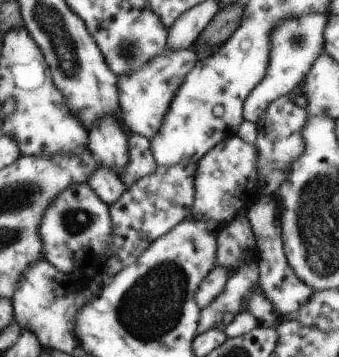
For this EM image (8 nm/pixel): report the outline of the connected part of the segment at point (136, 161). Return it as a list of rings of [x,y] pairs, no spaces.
[[[129,132],[128,149],[130,163],[124,169],[124,172],[119,175],[127,187],[131,186],[139,178],[151,174],[157,168],[150,140],[147,137]]]

